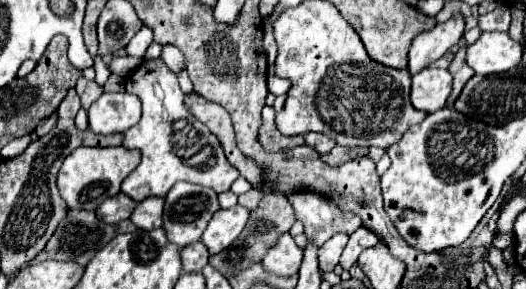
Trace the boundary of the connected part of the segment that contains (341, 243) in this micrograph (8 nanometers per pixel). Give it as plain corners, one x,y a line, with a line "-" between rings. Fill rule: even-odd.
336,234
336,236
332,236
332,238
318,250
318,262
320,262
320,268
322,268
324,272
334,270
334,266
336,266
338,260
340,260
340,254
342,254
346,242
348,242
348,234

